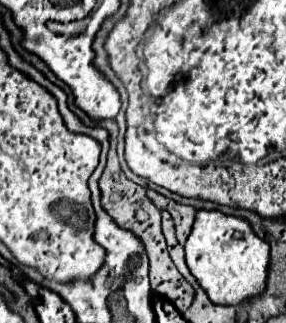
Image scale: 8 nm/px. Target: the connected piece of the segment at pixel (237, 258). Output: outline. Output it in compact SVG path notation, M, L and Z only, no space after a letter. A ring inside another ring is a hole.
M197 210L193 230L185 242L185 260L191 274L195 274L197 282L203 286L203 290L215 304L239 304L245 298L251 298L263 292L265 280L267 280L269 246L265 240L257 238L257 234L253 232L251 224L245 218L223 214L219 210Z

